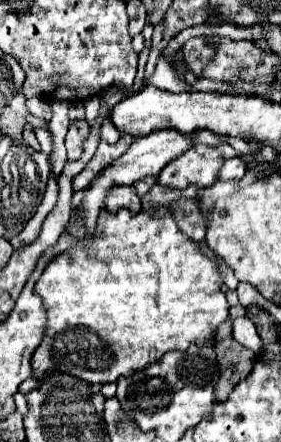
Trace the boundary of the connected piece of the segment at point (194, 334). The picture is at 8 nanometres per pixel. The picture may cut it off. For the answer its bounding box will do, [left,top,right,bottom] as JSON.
[32,207,228,383]

